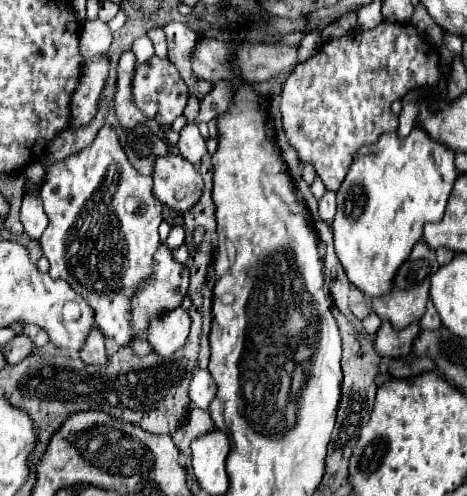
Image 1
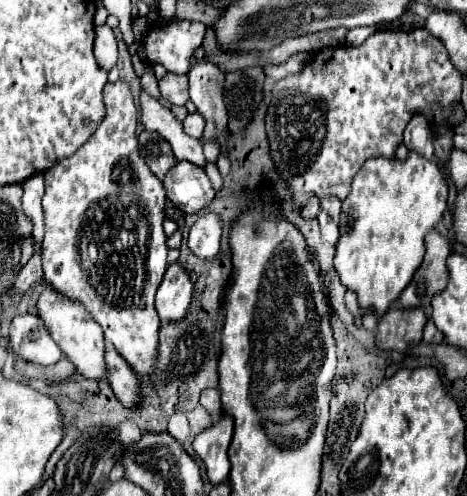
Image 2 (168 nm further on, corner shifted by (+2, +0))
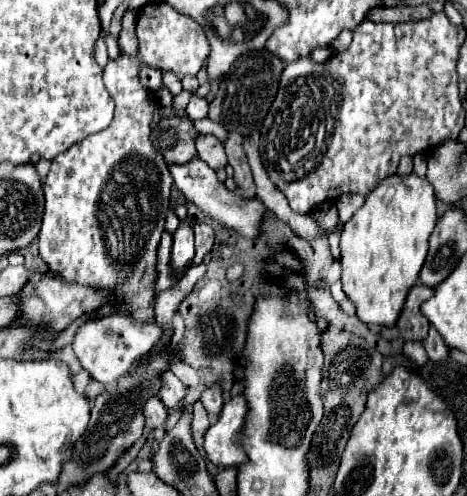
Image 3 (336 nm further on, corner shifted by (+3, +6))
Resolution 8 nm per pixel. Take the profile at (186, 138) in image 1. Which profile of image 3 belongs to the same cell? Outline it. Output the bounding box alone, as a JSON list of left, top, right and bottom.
[187,96,209,118]

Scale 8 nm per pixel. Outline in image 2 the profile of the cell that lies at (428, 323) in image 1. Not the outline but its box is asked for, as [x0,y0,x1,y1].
[424,320,444,344]

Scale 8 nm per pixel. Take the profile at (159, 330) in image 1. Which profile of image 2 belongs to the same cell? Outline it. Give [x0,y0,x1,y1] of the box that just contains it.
[156,262,192,320]

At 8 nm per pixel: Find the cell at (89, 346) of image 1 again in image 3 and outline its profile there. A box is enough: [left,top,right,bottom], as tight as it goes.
[143,396,167,430]

